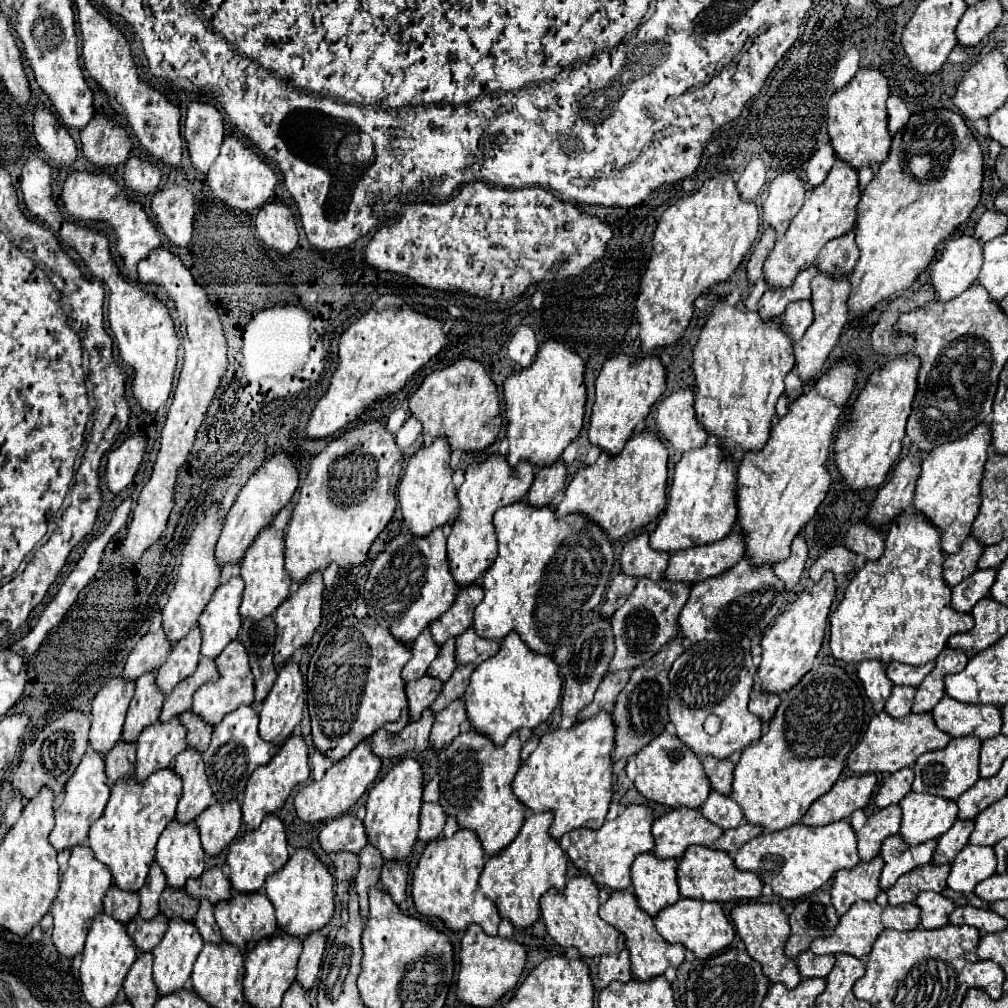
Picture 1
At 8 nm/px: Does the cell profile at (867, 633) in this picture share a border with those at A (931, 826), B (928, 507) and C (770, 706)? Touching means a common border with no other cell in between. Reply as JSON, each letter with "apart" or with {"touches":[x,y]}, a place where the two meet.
{"A":"apart","B":{"touches":[932,525]},"C":"apart"}

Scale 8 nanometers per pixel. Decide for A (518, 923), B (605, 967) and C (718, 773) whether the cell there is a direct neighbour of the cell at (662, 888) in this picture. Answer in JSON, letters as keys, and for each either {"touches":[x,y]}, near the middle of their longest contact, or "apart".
{"A":"apart","B":"apart","C":"apart"}

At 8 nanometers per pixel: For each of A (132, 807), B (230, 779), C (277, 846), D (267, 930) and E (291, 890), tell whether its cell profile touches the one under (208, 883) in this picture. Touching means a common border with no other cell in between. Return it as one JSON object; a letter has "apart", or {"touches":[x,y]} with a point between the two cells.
{"A":"apart","B":"apart","C":{"touches":[228,880]},"D":{"touches":[224,901]},"E":"apart"}

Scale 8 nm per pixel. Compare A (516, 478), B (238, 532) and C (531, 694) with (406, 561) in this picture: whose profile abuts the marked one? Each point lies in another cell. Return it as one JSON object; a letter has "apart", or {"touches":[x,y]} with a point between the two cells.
{"A":{"touches":[448,565]},"B":"apart","C":"apart"}

